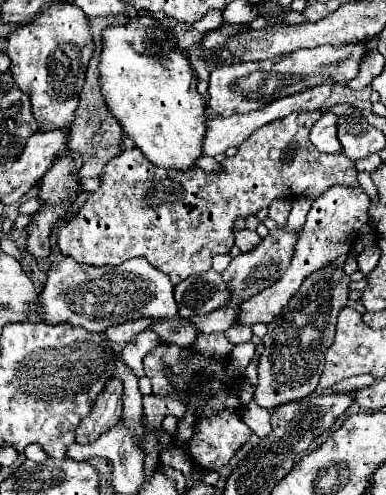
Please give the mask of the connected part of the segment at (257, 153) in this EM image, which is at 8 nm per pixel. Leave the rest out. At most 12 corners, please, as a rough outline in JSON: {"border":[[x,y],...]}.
{"border":[[321,111],[263,125],[221,173],[137,147],[59,227],[77,263],[145,257],[173,285],[273,199],[357,187]]}

